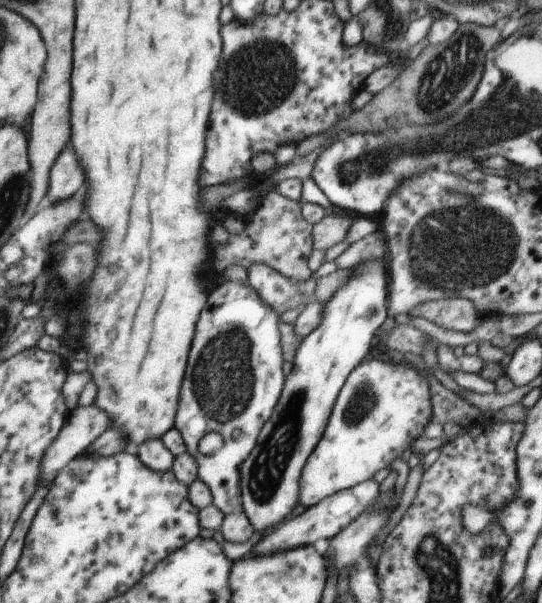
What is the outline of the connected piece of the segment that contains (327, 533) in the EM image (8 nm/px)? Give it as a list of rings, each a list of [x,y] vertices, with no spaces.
[[[368,480],[350,489],[343,489],[335,492],[332,496],[326,497],[317,505],[308,508],[304,513],[297,517],[290,517],[284,520],[273,532],[258,541],[248,553],[249,555],[272,555],[276,551],[288,551],[288,549],[298,549],[298,547],[312,546],[320,539],[332,539],[336,537],[348,523],[358,519],[366,509],[370,509],[378,499],[379,483]]]

